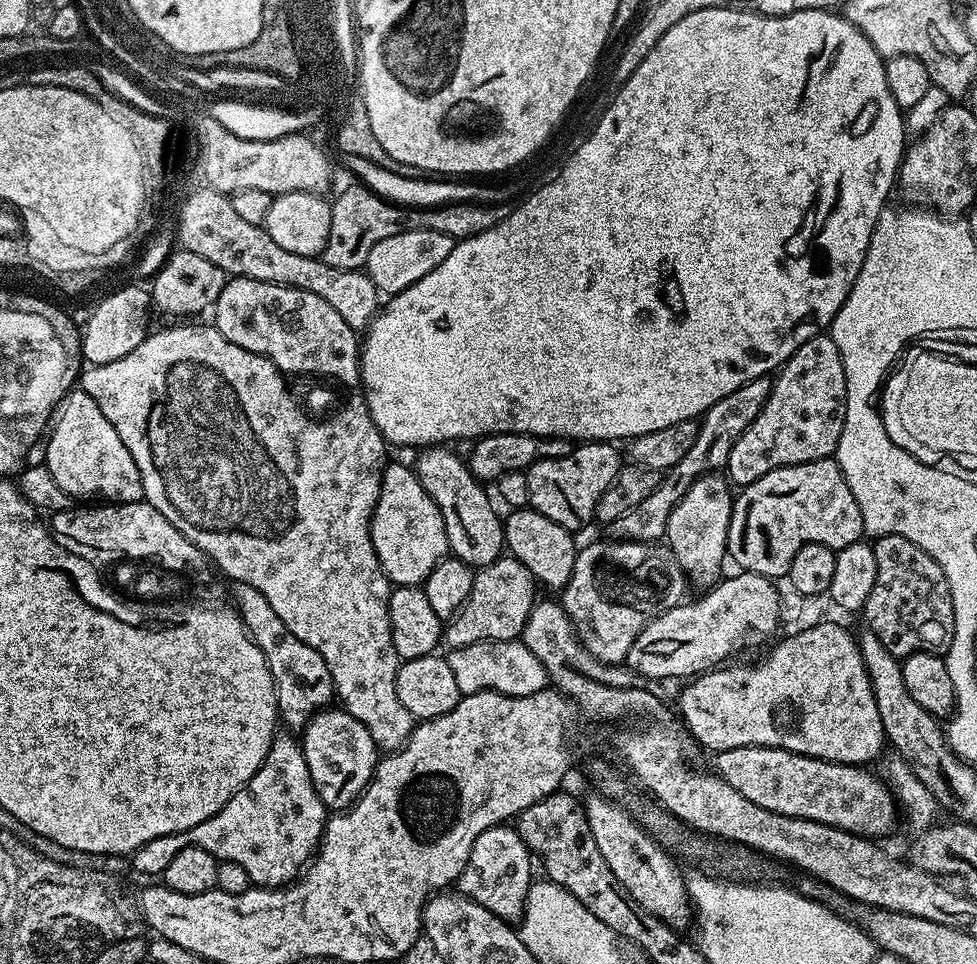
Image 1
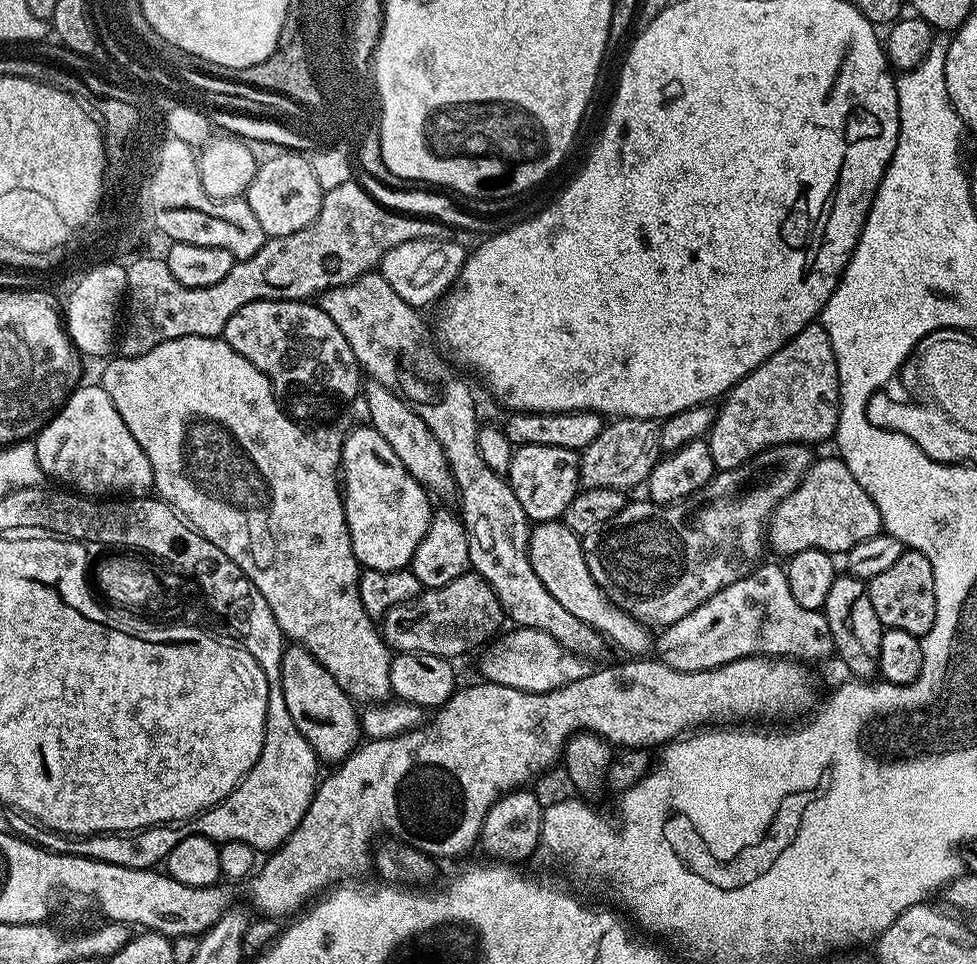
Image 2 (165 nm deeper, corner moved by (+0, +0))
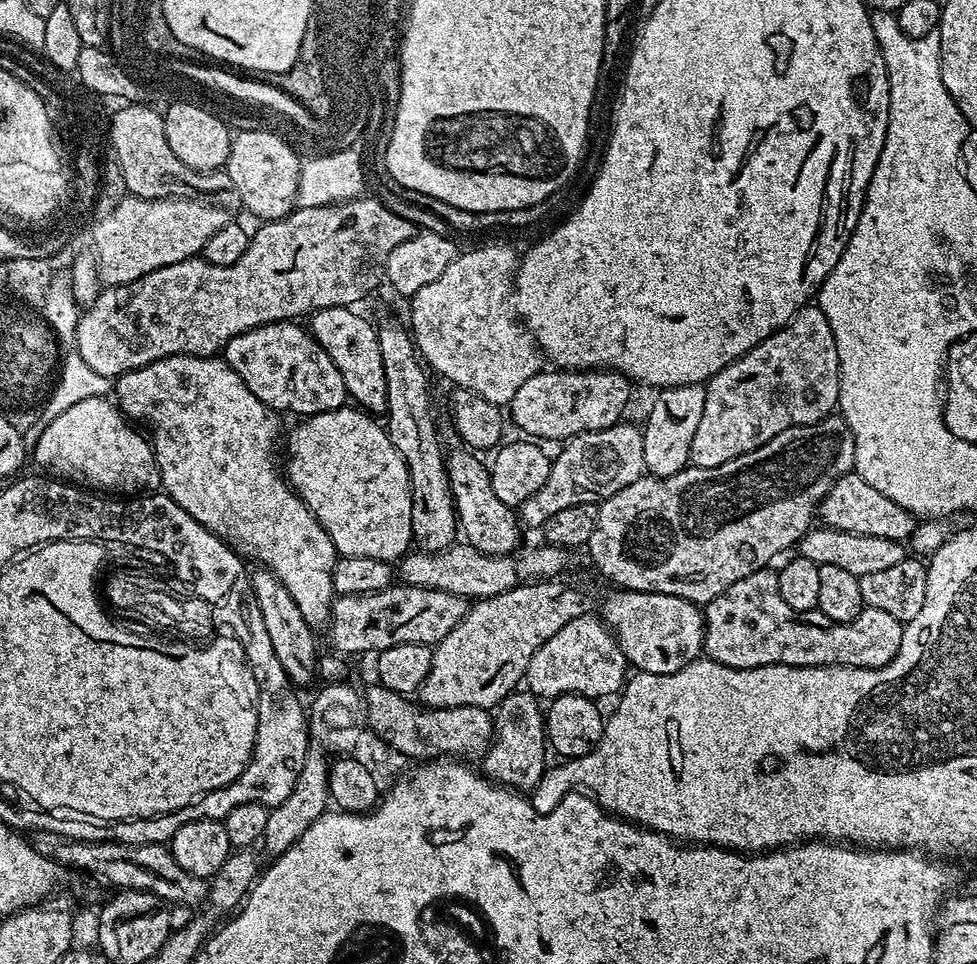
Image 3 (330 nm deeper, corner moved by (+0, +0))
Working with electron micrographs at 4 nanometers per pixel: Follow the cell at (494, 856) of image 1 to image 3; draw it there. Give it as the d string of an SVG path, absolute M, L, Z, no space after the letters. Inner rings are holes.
M517 690L495 709L495 733L488 752L482 757L483 775L513 792L531 794L542 778L546 761L546 716L541 701L527 690Z

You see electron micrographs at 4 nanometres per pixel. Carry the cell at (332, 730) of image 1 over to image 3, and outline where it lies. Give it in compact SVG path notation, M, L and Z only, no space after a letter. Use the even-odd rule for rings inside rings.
M256 570L251 573L252 593L256 596L258 610L262 610L262 622L266 622L266 634L270 634L270 642L274 645L274 654L278 654L278 662L282 662L282 670L286 670L289 681L293 685L308 684L317 679L316 650L317 633L302 618L302 610L298 610L298 602L290 598L286 586L278 582L276 575L267 570Z

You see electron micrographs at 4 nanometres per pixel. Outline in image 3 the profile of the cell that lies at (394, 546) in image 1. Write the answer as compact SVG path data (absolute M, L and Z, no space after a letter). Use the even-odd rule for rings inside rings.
M356 406L335 408L332 412L319 412L316 416L301 419L299 421L300 425L288 436L288 468L286 464L286 479L288 483L292 485L296 495L302 498L304 505L312 511L314 518L318 518L318 522L326 530L326 534L330 534L330 538L334 542L336 551L340 556L378 558L379 560L396 562L399 561L414 544L412 538L412 519L410 518L410 510L412 509L410 478L408 477L406 462L402 458L402 454L398 454L398 450L394 450L394 442L390 442L385 425L381 423L381 421L379 424L376 420L379 419L373 418L369 413Z

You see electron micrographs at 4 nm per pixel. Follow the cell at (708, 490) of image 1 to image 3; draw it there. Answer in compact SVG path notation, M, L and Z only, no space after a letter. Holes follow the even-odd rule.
M691 384L690 386L674 386L661 388L655 393L656 401L648 412L648 417L642 423L642 458L647 475L673 476L689 467L690 442L694 442L694 433L698 431L698 422L702 419L702 406L706 406L706 387L704 384Z

